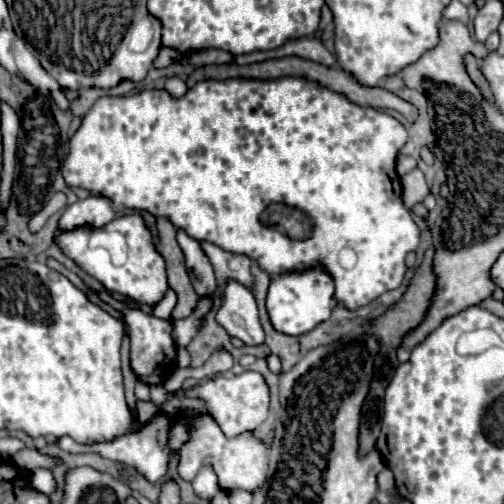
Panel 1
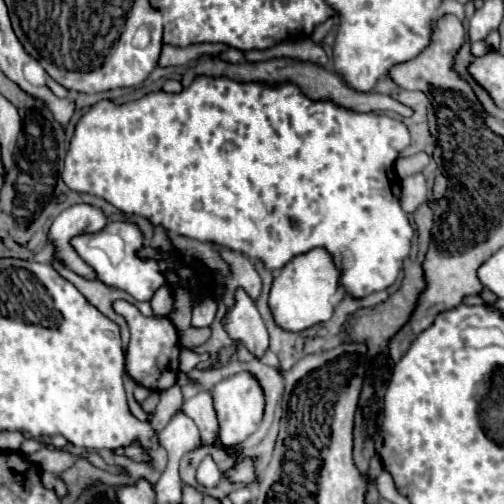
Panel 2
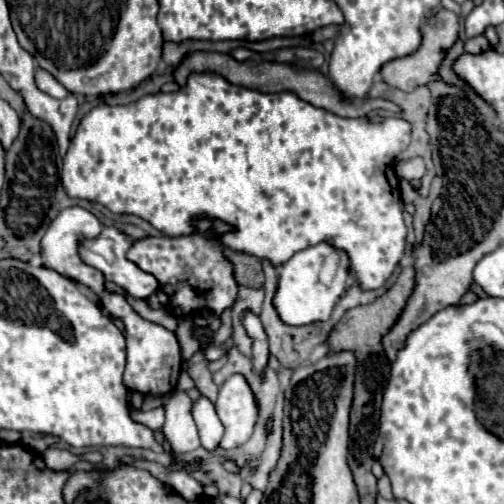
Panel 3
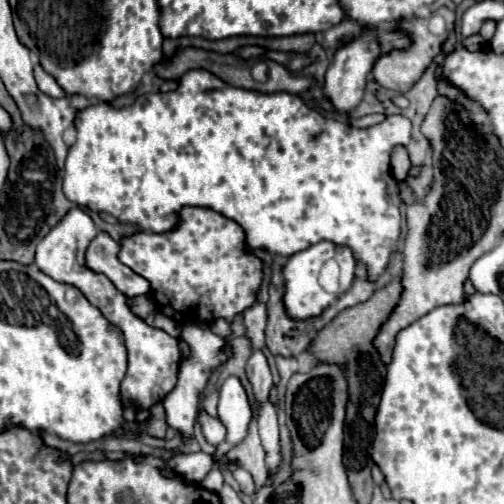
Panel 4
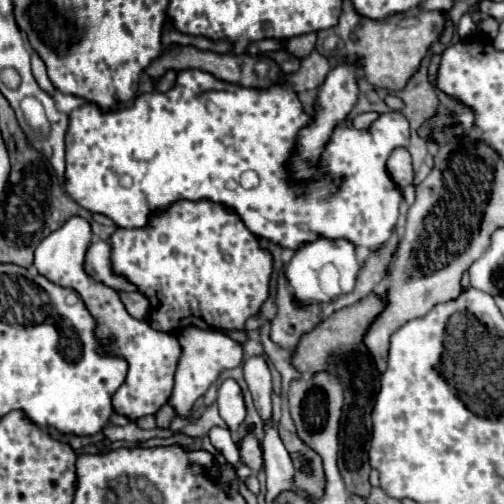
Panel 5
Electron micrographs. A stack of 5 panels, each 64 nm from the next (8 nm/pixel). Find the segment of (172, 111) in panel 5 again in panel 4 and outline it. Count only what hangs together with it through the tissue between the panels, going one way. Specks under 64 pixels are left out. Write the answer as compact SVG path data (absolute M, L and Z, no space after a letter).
M190 70L180 78L178 88L172 92L144 94L144 96L136 98L134 104L124 106L124 108L112 108L110 104L100 102L100 104L88 106L84 110L78 110L74 126L76 126L76 142L68 150L66 168L63 169L63 192L68 196L68 200L76 202L78 206L86 206L92 212L108 212L114 218L118 218L120 222L128 222L140 230L166 232L176 226L176 220L178 220L176 216L182 206L206 206L206 208L212 208L212 210L224 214L226 218L232 218L234 222L238 222L244 228L246 244L252 250L266 248L274 254L292 256L298 250L304 250L320 240L330 240L334 244L350 246L356 260L360 260L366 266L372 280L376 280L376 276L384 270L384 266L388 264L390 252L396 248L396 242L400 236L400 202L402 200L398 194L396 180L394 180L394 190L392 190L390 152L394 146L398 146L398 144L406 146L410 142L410 128L412 128L410 120L400 114L386 116L386 120L382 120L380 124L358 130L358 128L352 128L348 122L324 118L322 114L310 110L302 102L302 98L296 94L290 94L290 92L262 94L262 92L254 92L254 90L244 90L244 88L236 88L236 86L222 82L212 72Z

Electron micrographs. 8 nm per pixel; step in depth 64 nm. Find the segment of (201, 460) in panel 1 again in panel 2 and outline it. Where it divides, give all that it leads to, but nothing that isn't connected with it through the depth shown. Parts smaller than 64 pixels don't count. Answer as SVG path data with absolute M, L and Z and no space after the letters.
M246 460L242 464L236 464L236 468L228 472L228 478L234 480L234 482L252 482L254 480L254 466L252 466L252 462Z

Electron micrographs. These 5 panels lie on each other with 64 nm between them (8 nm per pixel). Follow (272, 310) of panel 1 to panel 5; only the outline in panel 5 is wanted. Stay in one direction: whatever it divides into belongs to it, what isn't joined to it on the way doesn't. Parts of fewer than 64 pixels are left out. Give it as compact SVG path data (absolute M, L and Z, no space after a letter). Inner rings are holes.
M320 238L314 240L312 244L304 244L300 250L296 250L296 254L292 256L288 268L286 268L286 276L290 280L294 298L298 302L306 302L306 300L314 300L314 302L328 302L332 300L330 294L344 294L350 292L354 288L354 280L360 272L360 264L356 258L356 246L348 240L328 240L328 238ZM326 266L334 266L336 268L336 278L332 284L336 284L336 290L326 292L324 282L322 282L322 272ZM348 280L352 280L352 286L348 284Z

